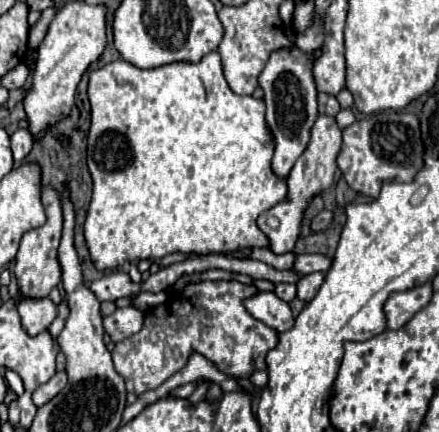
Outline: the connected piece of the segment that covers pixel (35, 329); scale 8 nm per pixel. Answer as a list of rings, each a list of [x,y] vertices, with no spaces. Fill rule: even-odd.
[[[20,295],[18,301],[18,313],[22,317],[22,325],[28,331],[28,335],[38,335],[50,327],[50,323],[56,317],[56,305],[50,297],[42,299],[30,299]]]

